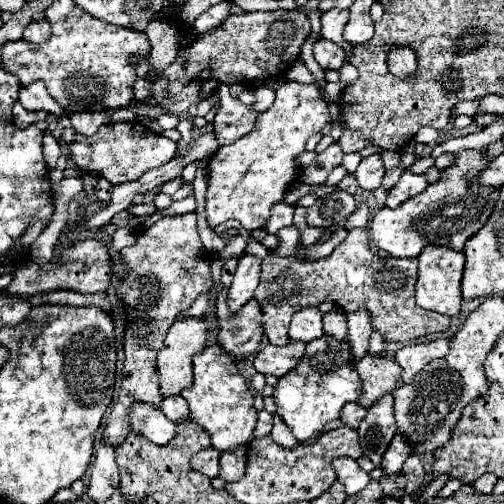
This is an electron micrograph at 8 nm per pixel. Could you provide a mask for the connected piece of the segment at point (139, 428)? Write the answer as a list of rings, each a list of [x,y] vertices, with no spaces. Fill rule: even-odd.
[[[133,404],[129,410],[129,428],[159,446],[167,444],[175,434],[173,422],[151,404]]]

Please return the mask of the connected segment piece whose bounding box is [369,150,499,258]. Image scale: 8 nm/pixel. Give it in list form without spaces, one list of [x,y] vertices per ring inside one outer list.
[[[467,150],[455,154],[455,158],[457,162],[443,170],[439,182],[429,184],[425,192],[413,200],[407,200],[395,210],[385,206],[375,214],[375,220],[369,226],[371,242],[375,248],[383,248],[395,258],[417,258],[429,244],[463,250],[467,238],[471,238],[487,222],[499,188],[473,184],[477,172],[489,164],[489,160],[485,160],[485,152]]]

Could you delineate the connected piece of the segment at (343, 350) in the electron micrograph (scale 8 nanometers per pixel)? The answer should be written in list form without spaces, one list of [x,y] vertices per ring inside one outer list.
[[[325,334],[317,340],[307,342],[301,364],[297,364],[293,372],[287,372],[279,378],[273,392],[277,414],[283,418],[283,422],[299,442],[311,440],[325,428],[327,422],[341,416],[345,404],[355,402],[357,396],[361,396],[361,378],[357,376],[353,364],[355,360],[349,352],[349,344]]]

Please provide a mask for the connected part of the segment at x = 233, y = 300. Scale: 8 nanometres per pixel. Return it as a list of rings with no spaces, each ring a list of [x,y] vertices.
[[[243,254],[239,258],[239,266],[233,278],[233,284],[227,294],[227,306],[231,312],[237,312],[241,306],[245,306],[253,298],[253,290],[259,284],[259,266],[261,260]]]

